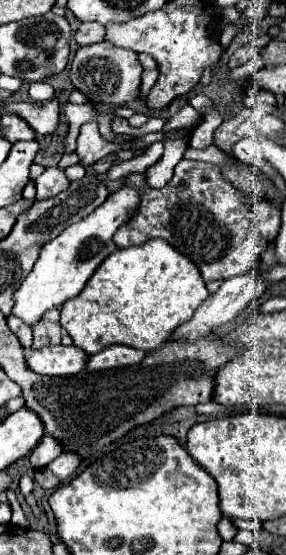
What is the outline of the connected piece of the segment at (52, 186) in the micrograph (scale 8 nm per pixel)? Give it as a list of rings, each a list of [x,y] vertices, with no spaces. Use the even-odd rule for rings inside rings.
[[[48,167],[44,169],[44,173],[34,179],[34,187],[36,187],[36,199],[48,199],[48,197],[56,197],[60,191],[64,191],[68,187],[68,177],[62,169],[58,167]]]

